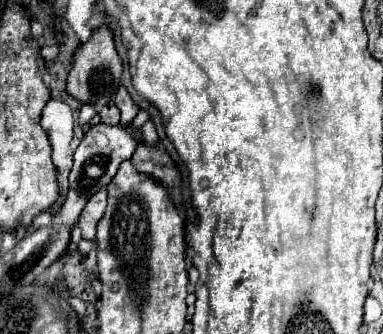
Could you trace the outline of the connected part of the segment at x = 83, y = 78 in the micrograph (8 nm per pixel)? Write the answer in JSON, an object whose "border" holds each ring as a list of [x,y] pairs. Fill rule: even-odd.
{"border":[[[102,24],[74,52],[74,62],[72,62],[72,70],[68,74],[66,90],[68,90],[70,96],[80,100],[82,104],[94,104],[94,106],[100,108],[100,106],[108,104],[114,98],[114,92],[120,86],[120,76],[122,76],[122,60],[120,60],[120,56],[116,52],[114,34],[112,34],[112,30],[106,24]]]}

